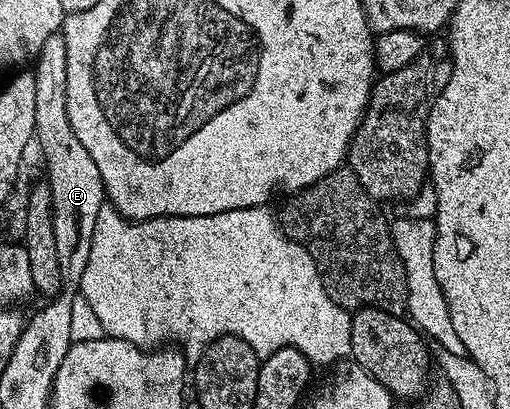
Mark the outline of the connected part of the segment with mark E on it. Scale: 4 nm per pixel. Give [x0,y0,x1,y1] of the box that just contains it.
[34,33,106,294]

